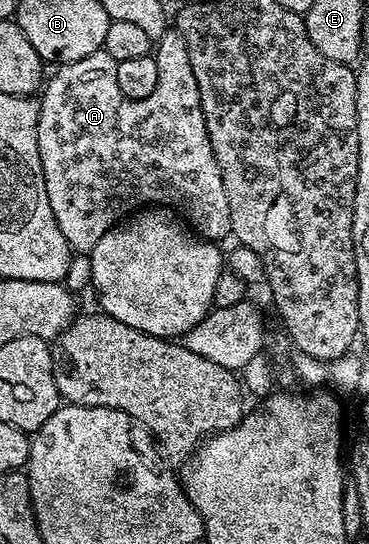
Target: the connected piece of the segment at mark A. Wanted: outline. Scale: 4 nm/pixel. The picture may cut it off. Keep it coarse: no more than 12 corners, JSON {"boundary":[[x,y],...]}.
{"boundary":[[187,40],[143,100],[104,49],[39,94],[39,160],[70,251],[142,204],[229,238]]}

